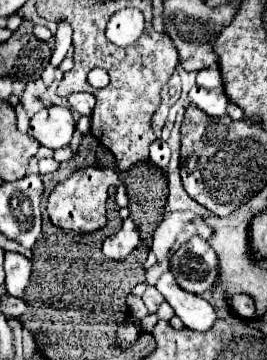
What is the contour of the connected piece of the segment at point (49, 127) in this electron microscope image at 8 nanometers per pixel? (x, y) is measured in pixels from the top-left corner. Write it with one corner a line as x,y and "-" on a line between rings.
48,106
30,118
28,134
36,138
42,146
50,150
58,150
68,146
74,128
76,128
76,122
72,118
70,108

